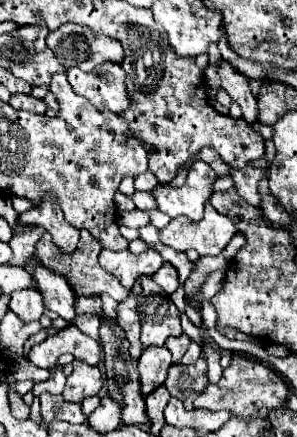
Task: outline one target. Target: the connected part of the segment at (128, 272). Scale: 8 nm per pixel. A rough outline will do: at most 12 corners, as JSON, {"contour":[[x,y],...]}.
{"contour":[[102,250],[98,260],[128,290],[164,262],[156,250]]}

